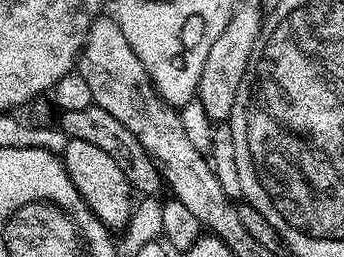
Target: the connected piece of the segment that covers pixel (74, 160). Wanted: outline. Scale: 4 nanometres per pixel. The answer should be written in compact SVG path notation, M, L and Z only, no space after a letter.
M68 139L61 150L61 157L68 176L84 201L87 202L88 208L99 217L106 228L115 232L123 230L126 222L130 220L135 203L134 197L131 198L133 187L111 154L104 153L99 146L94 146L91 142Z

